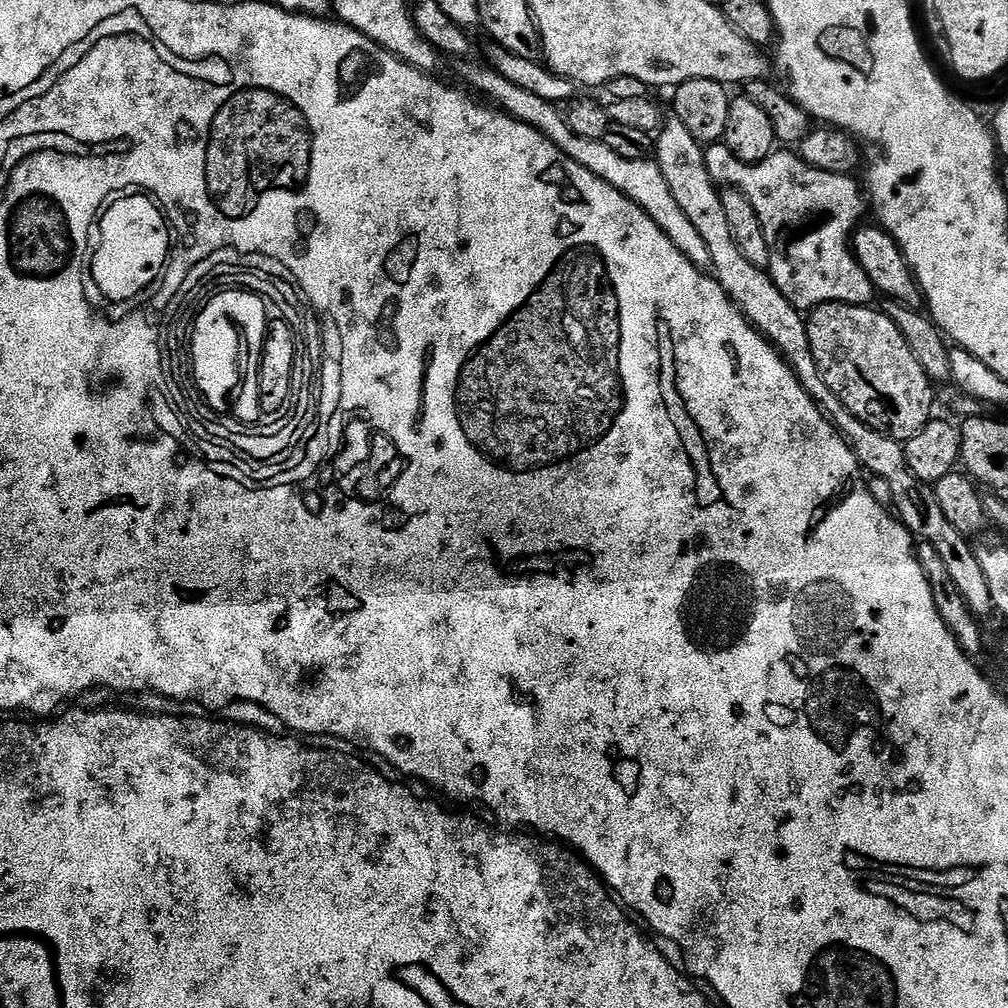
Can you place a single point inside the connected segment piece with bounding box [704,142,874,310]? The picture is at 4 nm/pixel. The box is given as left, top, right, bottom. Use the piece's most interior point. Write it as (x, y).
(810, 276)

